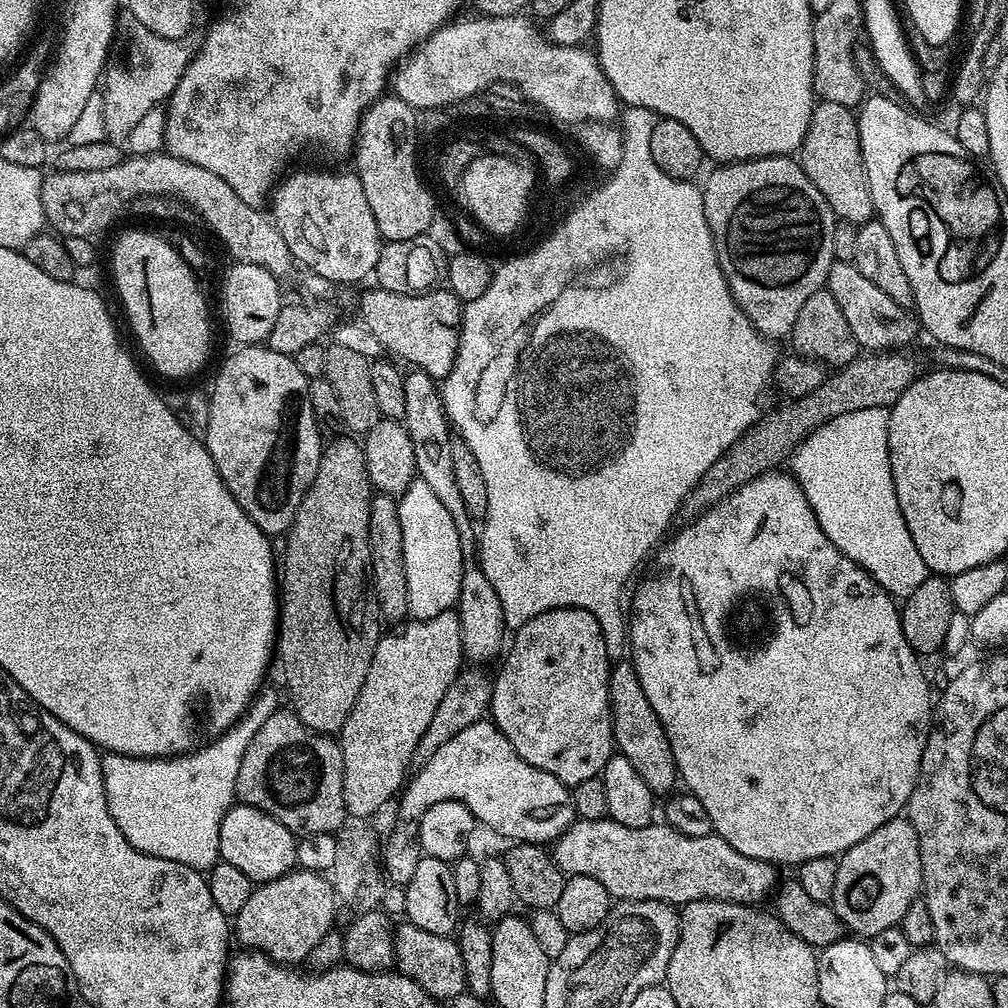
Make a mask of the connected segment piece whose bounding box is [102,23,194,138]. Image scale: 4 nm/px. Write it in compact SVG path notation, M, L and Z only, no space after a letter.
M133 23L131 27L128 32L128 65L125 68L109 67L102 80L104 131L112 138L123 138L143 115L167 101L194 55L187 43L162 38L141 24Z

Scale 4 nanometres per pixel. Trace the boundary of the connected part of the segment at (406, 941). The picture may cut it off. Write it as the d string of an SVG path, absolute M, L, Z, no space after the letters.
M407 922L401 923L402 926L399 929L398 927L394 932L394 964L395 967L400 971L404 976L409 976L414 982L418 982L418 986L422 986L422 990L426 990L426 994L436 997L437 1000L442 1000L445 1002L451 1002L455 996L465 995L468 983L466 982L466 966L462 960L462 954L460 953L459 943L452 936L439 936L438 934L430 934L430 930L422 930L418 926L409 924Z

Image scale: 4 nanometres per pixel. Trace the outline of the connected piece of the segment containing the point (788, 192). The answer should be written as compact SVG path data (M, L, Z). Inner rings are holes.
M791 155L724 162L713 168L716 169L709 174L708 181L702 184L704 213L716 247L716 261L728 288L761 336L773 342L779 341L779 336L791 337L798 310L802 310L806 298L828 283L837 218L826 198L818 194L818 186L806 178Z

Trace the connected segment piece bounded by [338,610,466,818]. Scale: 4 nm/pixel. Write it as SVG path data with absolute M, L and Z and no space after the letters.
M449 610L438 614L429 620L413 620L401 623L397 632L381 635L378 646L374 650L374 658L370 662L370 670L366 670L366 682L362 682L362 690L358 694L358 698L354 702L354 706L350 710L350 714L346 718L346 722L342 725L338 733L338 743L342 750L342 758L344 759L344 777L342 778L342 790L344 791L344 811L352 818L368 818L364 816L372 816L388 799L395 797L397 793L403 789L406 783L406 777L409 775L408 766L414 762L416 755L416 747L419 739L426 731L426 726L430 723L438 704L442 700L443 694L450 689L451 683L454 682L459 675L462 665L465 663L466 657L464 647L462 646L462 630L460 629L460 618L455 611Z

